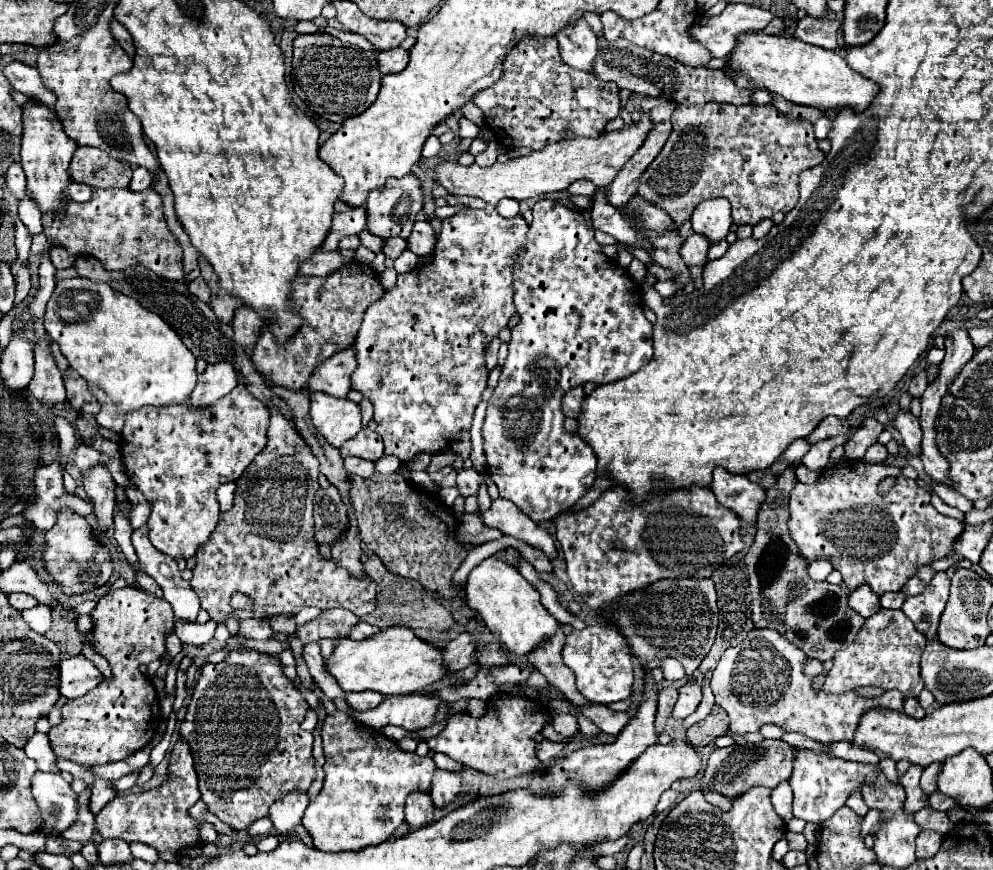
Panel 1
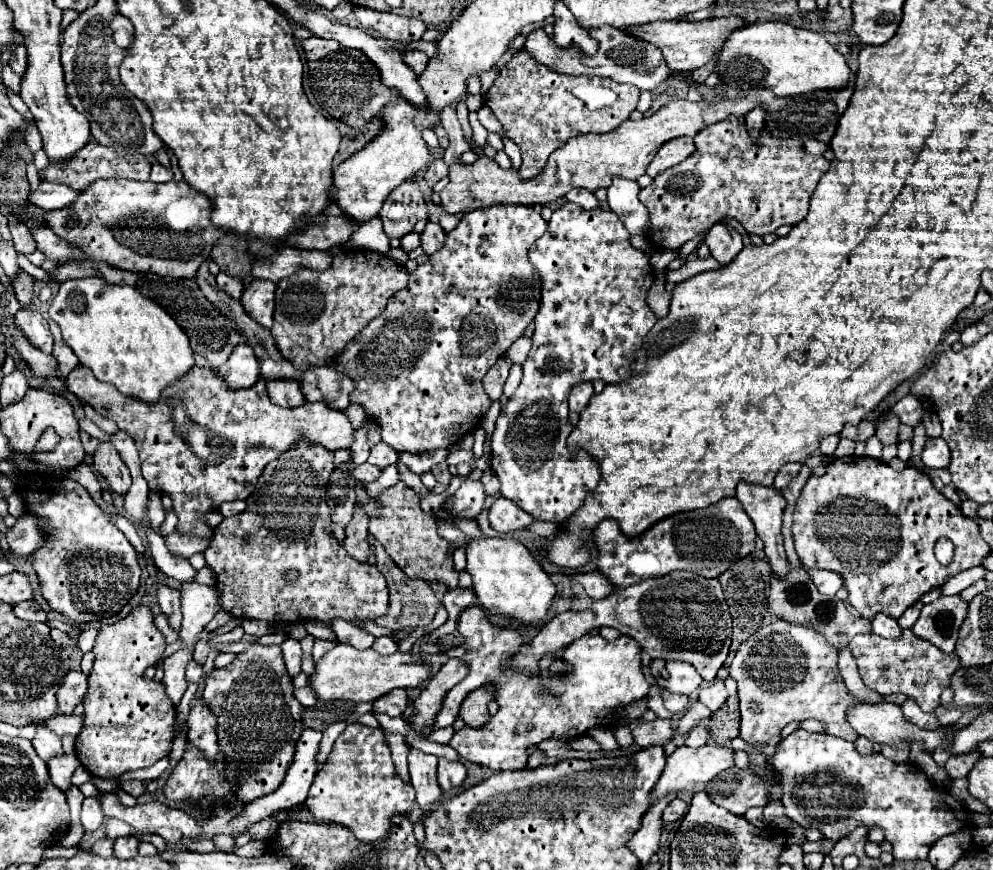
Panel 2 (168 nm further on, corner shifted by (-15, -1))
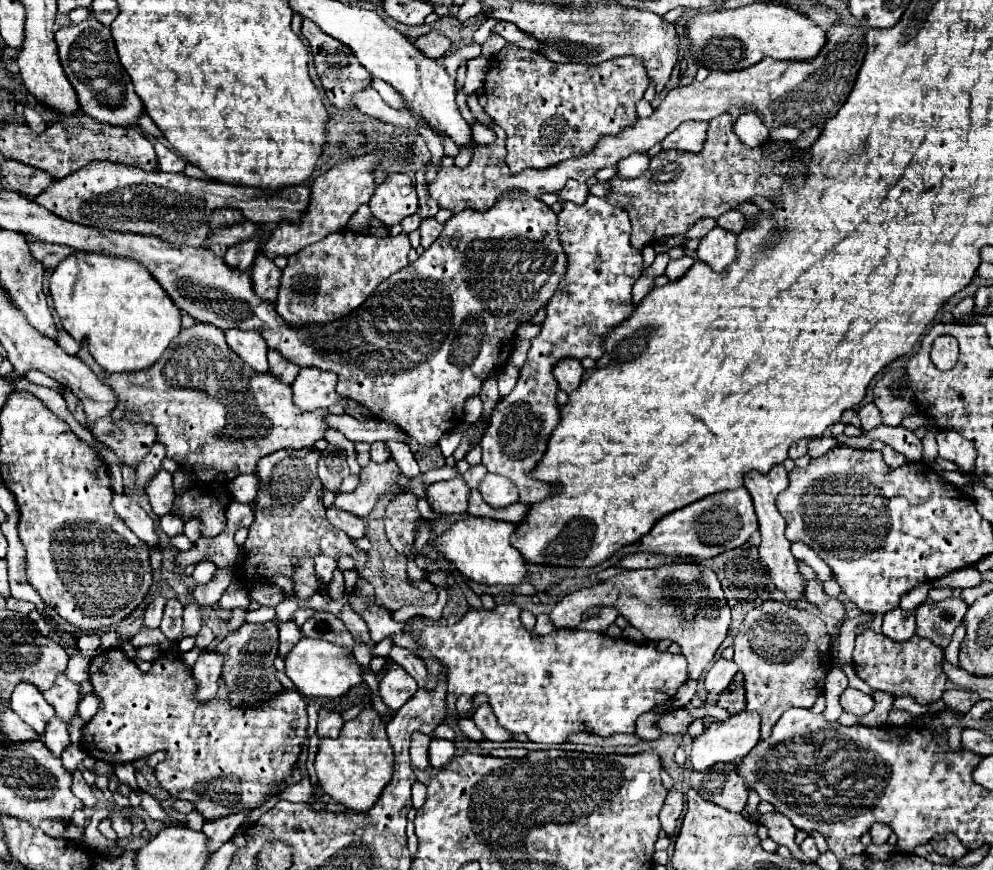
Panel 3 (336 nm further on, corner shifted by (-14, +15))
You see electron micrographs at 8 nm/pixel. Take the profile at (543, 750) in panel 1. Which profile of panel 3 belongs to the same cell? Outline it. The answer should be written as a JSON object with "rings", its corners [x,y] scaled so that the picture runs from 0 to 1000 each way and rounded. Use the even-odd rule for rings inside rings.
{"rings":[[[499,860],[493,864],[495,869],[510,869],[510,871],[526,871],[532,867],[530,860]]]}

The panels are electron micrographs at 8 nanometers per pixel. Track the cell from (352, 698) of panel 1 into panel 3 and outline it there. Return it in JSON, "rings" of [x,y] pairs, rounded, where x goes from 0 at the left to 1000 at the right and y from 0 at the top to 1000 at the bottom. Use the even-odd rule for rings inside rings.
{"rings":[[[397,761],[391,766],[387,779],[383,782],[383,802],[395,816],[401,816],[407,807],[411,807],[419,793],[419,782],[403,763]]]}

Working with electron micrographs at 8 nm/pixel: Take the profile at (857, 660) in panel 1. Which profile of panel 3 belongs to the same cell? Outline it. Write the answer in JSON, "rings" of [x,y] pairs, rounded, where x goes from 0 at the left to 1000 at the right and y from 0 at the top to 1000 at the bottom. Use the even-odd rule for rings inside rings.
{"rings":[[[868,722],[862,731],[860,745],[860,768],[862,775],[880,793],[892,793],[898,800],[918,800],[924,809],[933,811],[949,802],[953,775],[949,772],[951,745],[945,745],[939,736],[918,731],[918,736],[910,736],[904,740],[894,731],[880,726],[878,722]]]}

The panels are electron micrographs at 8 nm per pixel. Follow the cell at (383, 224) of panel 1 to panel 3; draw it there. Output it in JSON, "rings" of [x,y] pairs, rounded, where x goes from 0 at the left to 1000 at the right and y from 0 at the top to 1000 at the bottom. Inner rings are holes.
{"rings":[[[391,200],[389,207],[379,216],[373,241],[389,260],[403,257],[405,251],[421,244],[421,225],[411,200]]]}

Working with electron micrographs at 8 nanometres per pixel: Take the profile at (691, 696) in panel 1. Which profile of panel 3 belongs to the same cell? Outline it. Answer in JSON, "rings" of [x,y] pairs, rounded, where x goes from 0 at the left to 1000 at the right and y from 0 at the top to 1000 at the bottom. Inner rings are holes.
{"rings":[[[725,756],[723,761],[719,761],[715,766],[715,770],[711,772],[711,779],[709,779],[709,791],[717,798],[725,798],[727,793],[731,793],[731,789],[737,784],[739,775],[743,772],[741,763],[737,759],[729,759]]]}

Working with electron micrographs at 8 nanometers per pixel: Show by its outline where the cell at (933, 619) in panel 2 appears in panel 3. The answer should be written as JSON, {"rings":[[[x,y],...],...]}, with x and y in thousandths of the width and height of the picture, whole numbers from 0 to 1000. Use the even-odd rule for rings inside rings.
{"rings":[[[953,687],[949,692],[933,690],[922,699],[922,729],[953,745],[961,724],[969,717],[975,694],[969,687]]]}

